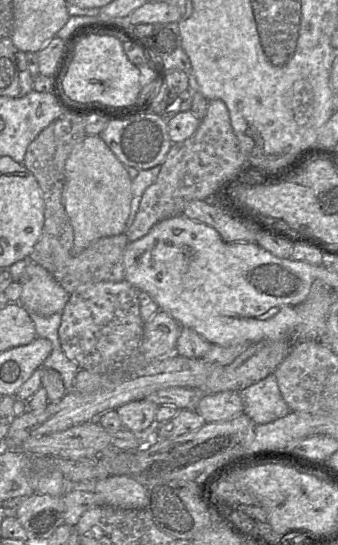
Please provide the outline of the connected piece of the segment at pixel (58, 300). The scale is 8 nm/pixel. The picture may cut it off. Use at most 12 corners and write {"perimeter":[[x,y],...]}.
{"perimeter":[[28,260],[20,304],[41,316],[61,313],[70,297],[50,272]]}

